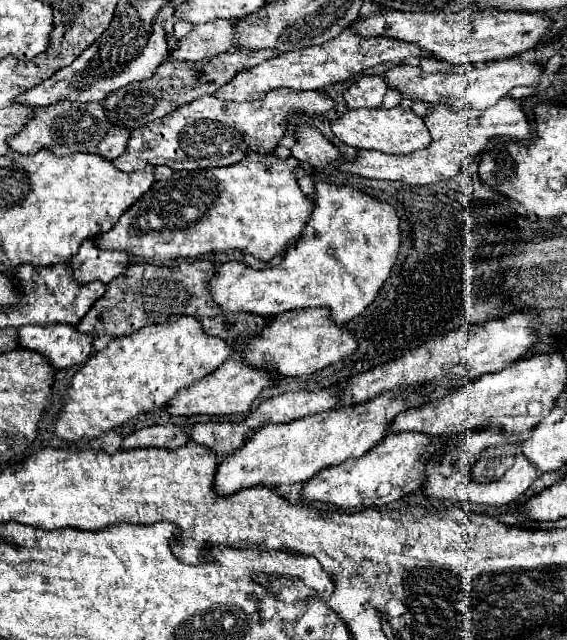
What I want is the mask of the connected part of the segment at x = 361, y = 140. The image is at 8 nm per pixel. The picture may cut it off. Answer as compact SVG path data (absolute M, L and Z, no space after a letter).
M410 107L348 111L332 123L332 131L346 145L358 149L376 149L382 153L412 153L418 149L426 149L430 145L430 133L422 117L418 117Z

